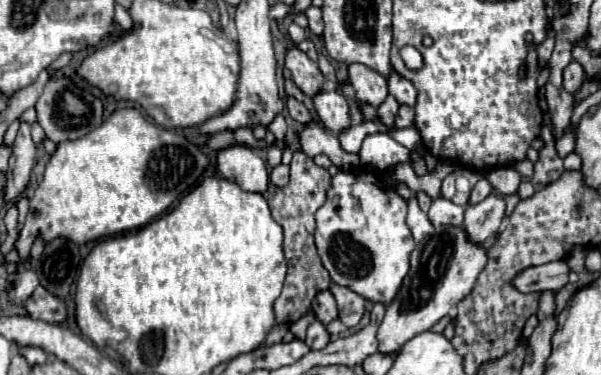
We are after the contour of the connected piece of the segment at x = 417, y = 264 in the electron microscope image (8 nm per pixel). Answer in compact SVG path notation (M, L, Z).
M411 197L407 203L407 225L413 233L415 249L411 253L411 269L379 325L379 353L397 353L409 339L429 331L441 317L445 317L461 299L471 293L477 275L487 263L487 251L469 243L467 233L461 227L433 227L427 219L427 213L419 209L417 197Z

